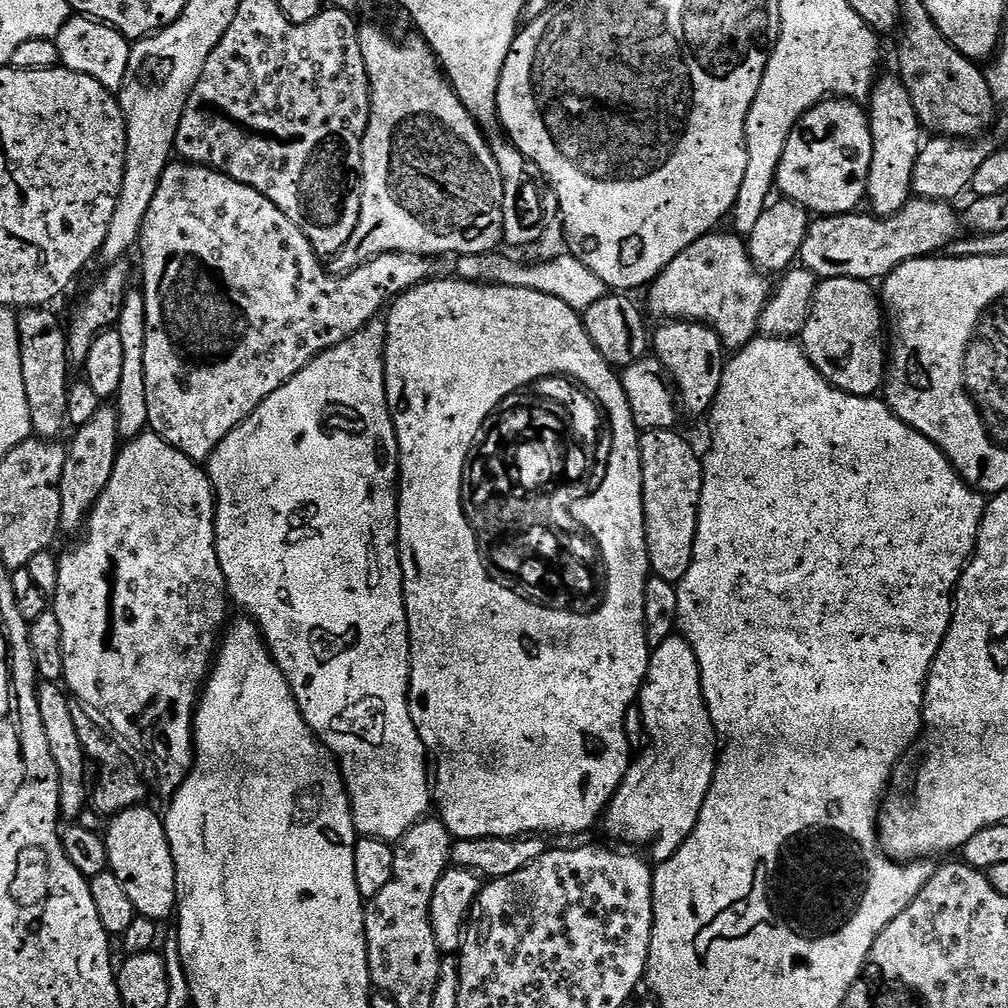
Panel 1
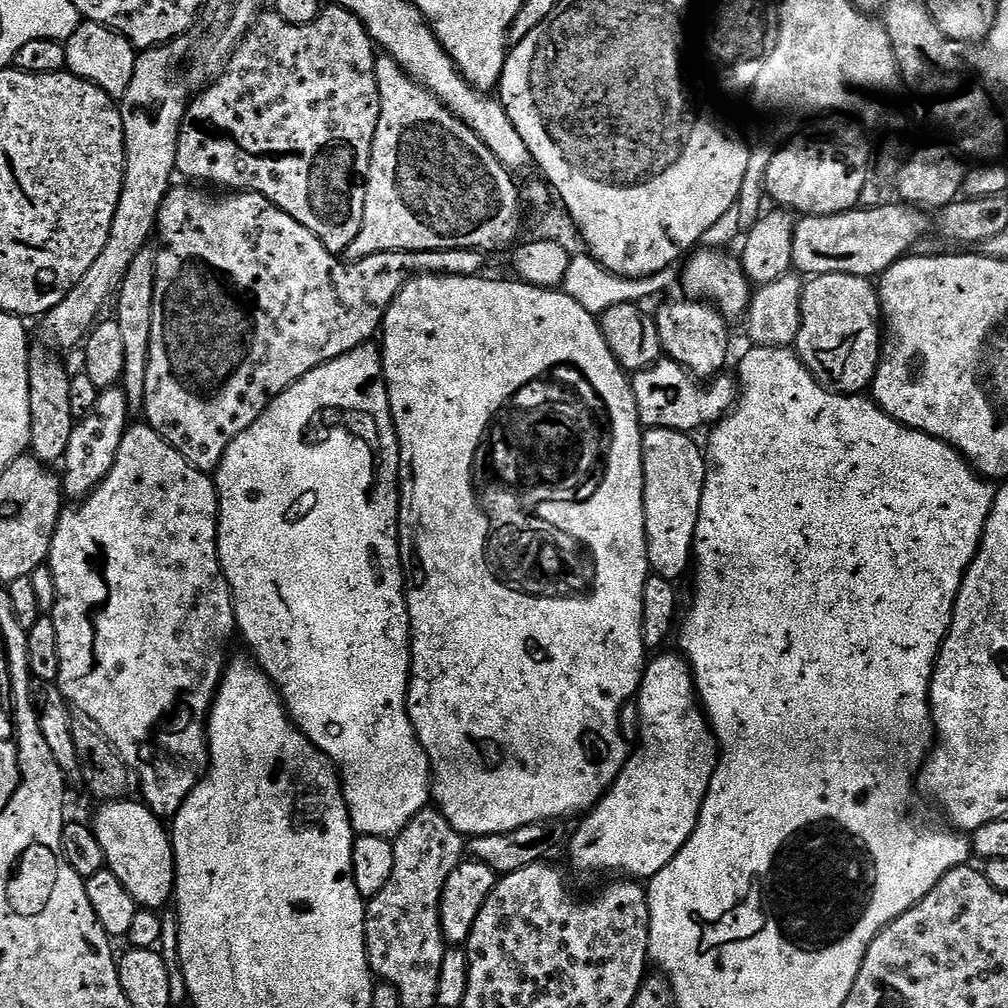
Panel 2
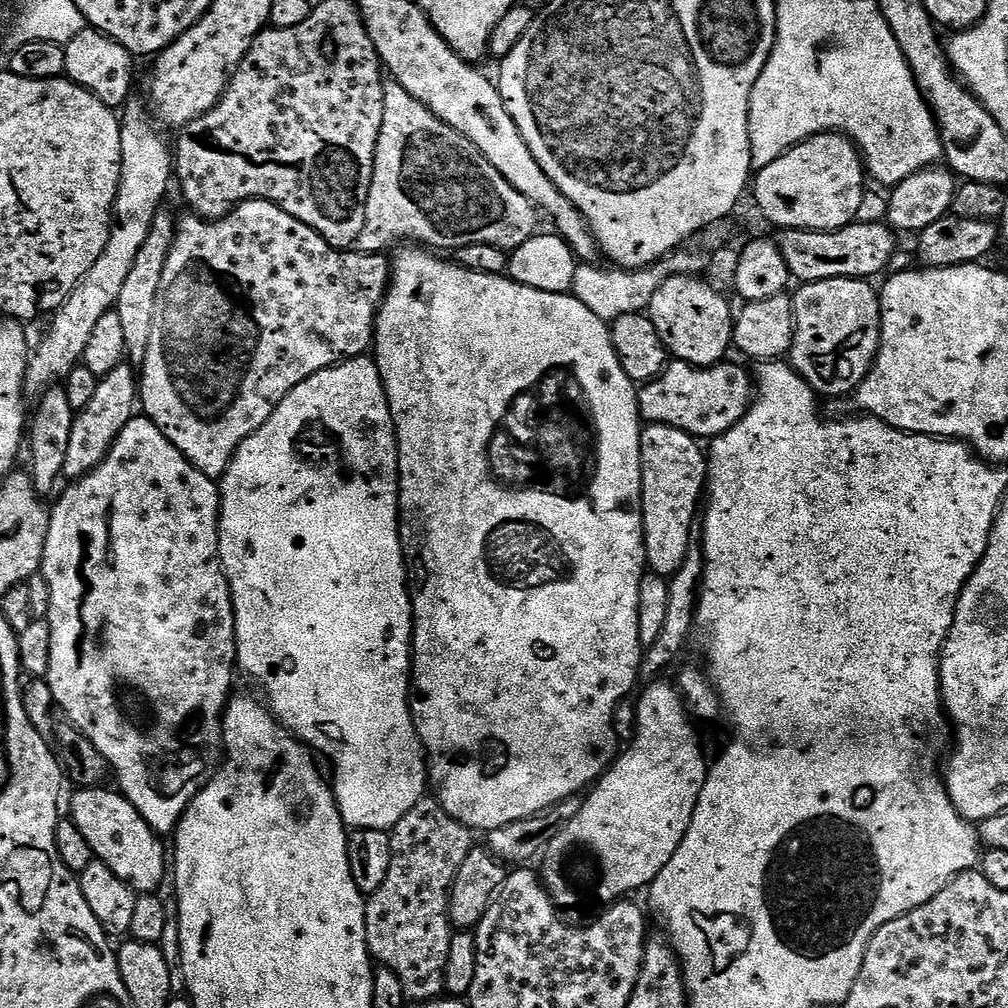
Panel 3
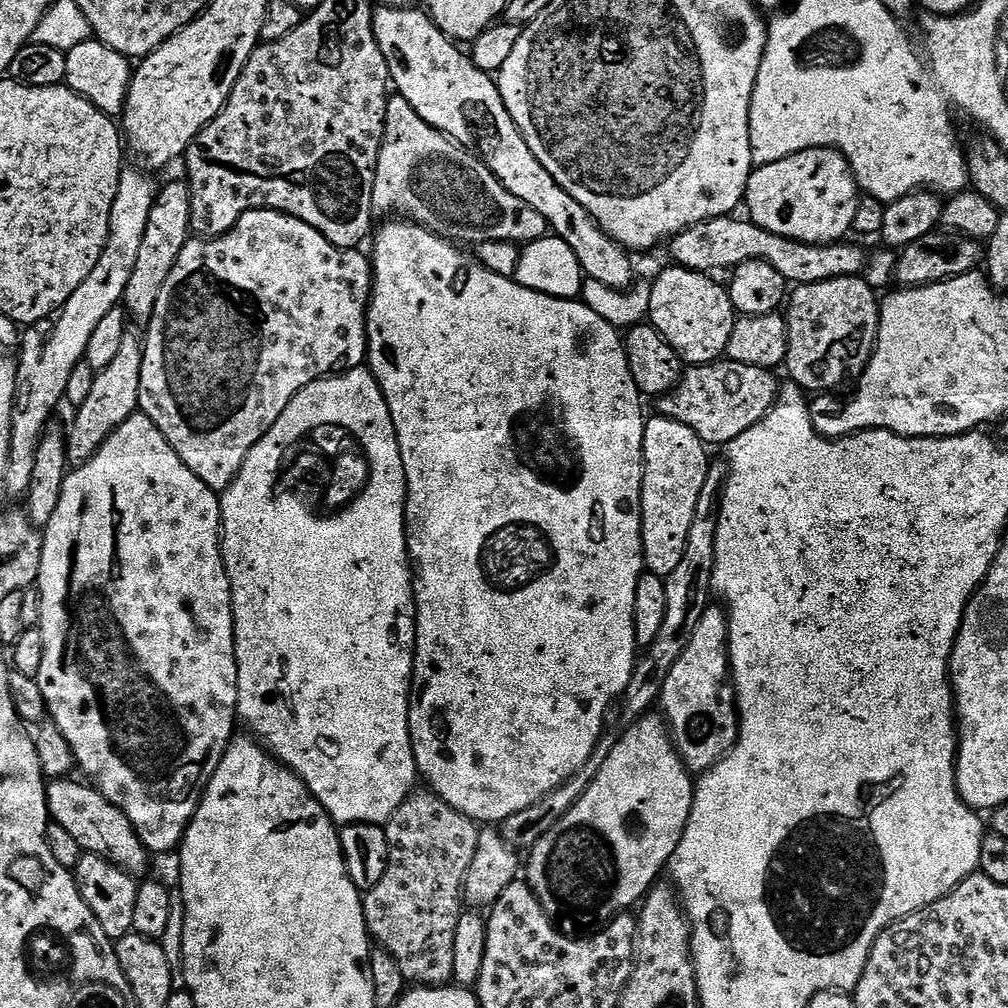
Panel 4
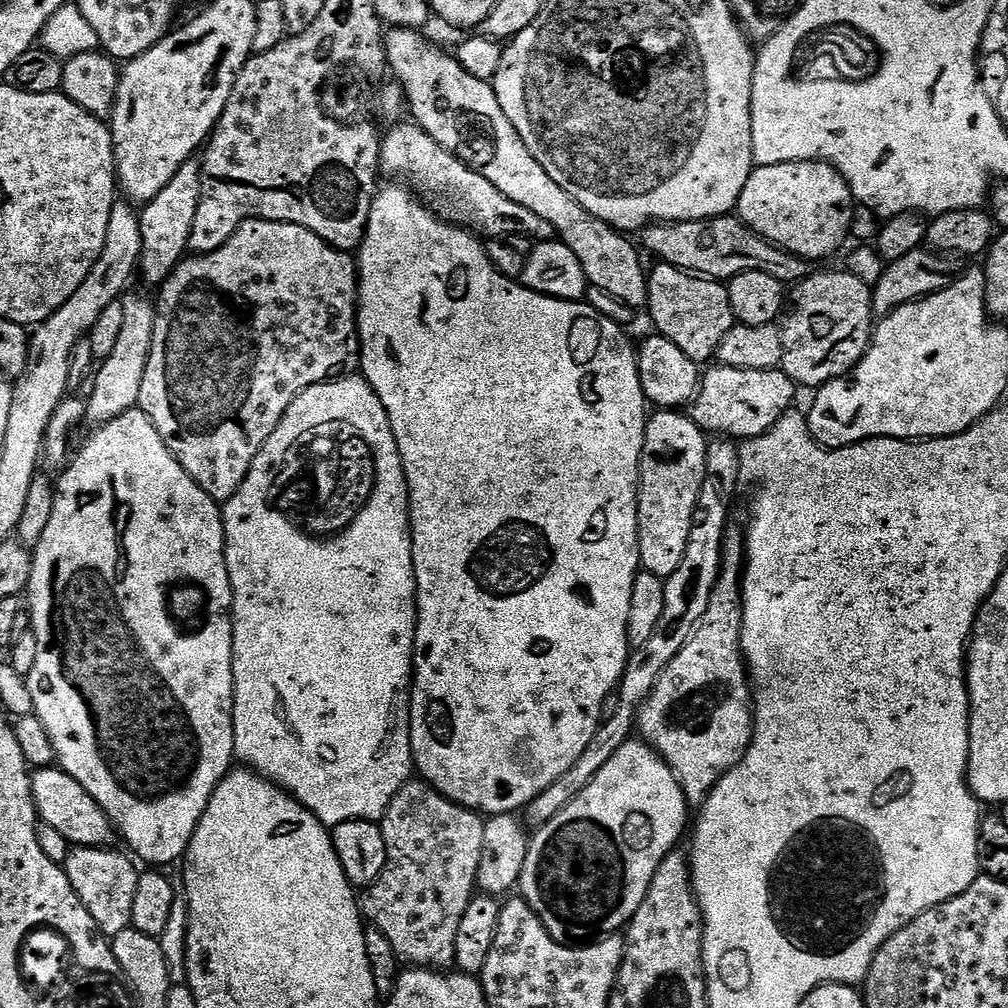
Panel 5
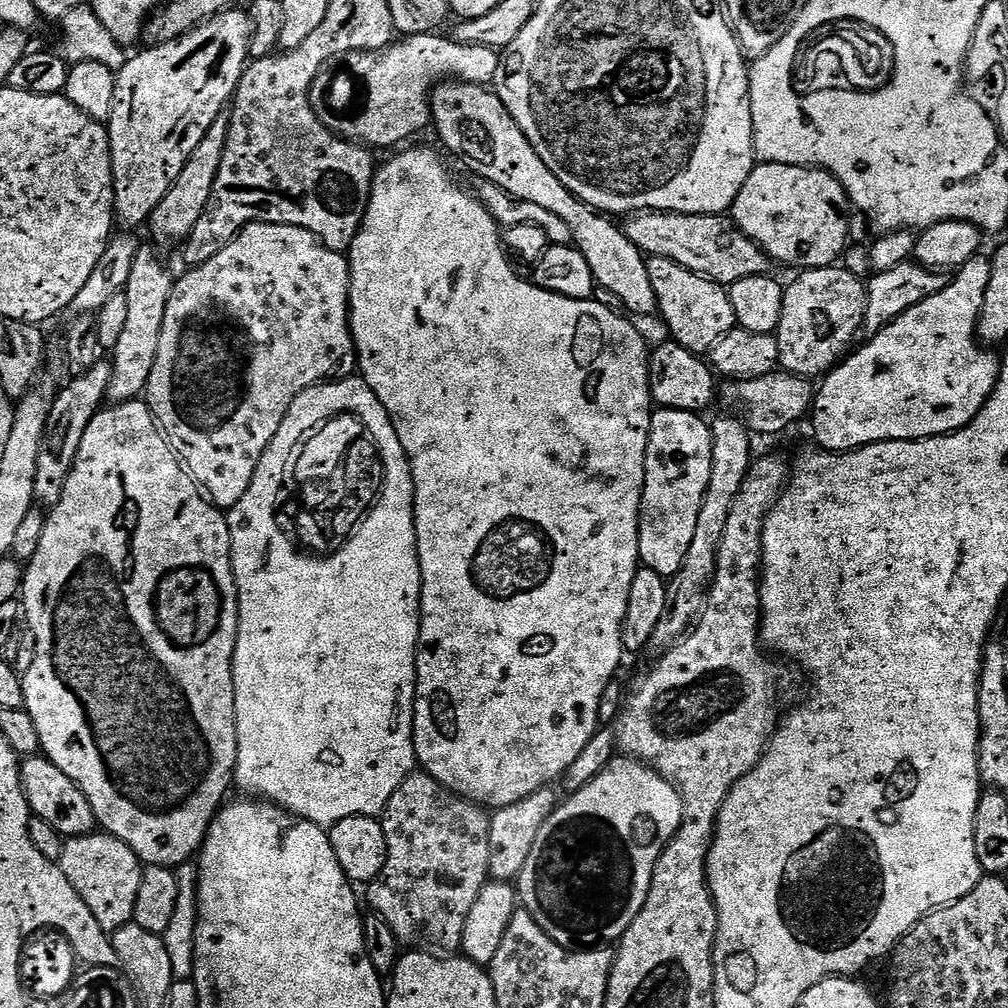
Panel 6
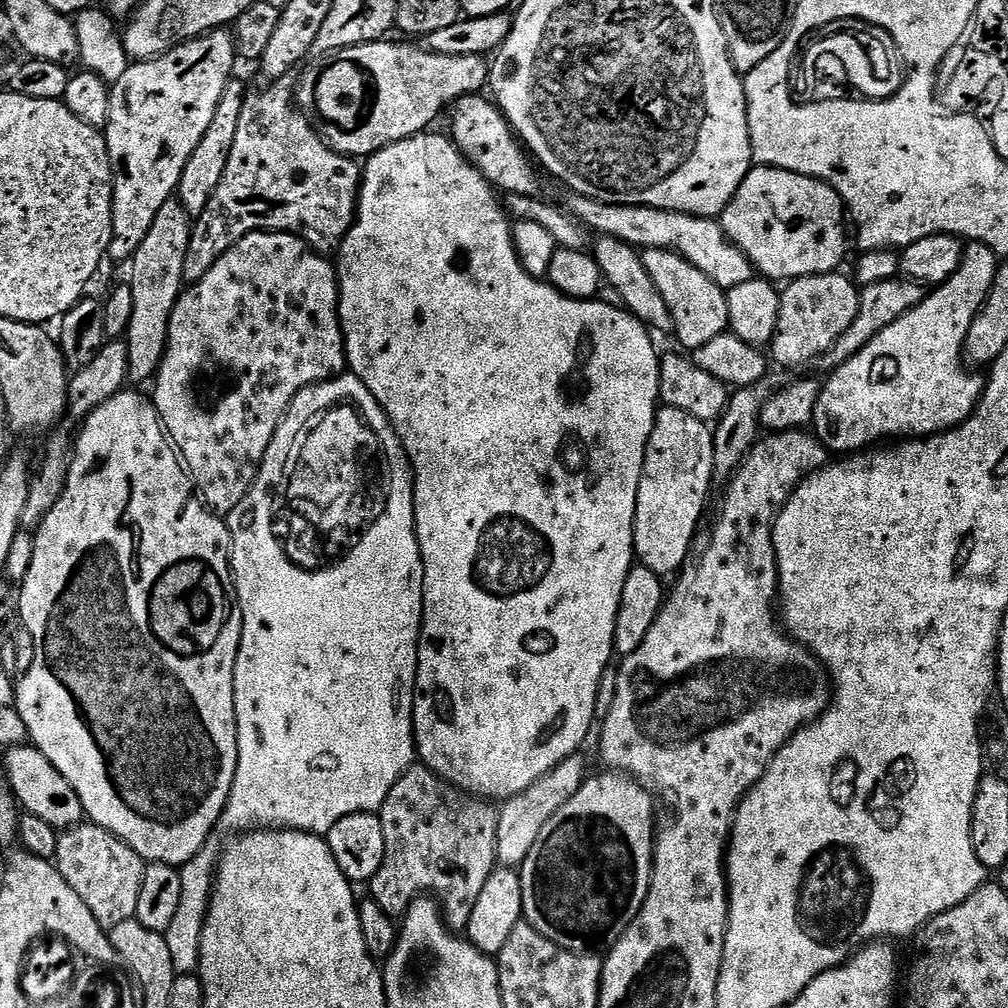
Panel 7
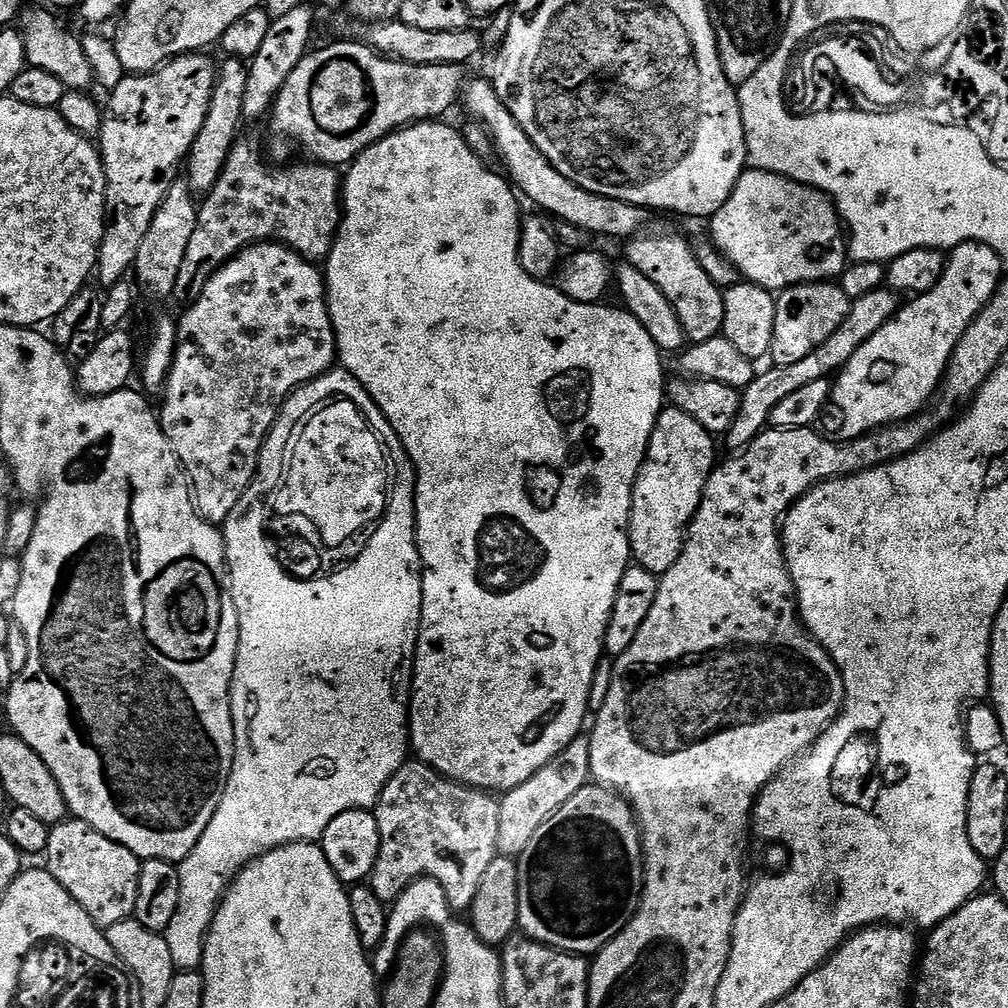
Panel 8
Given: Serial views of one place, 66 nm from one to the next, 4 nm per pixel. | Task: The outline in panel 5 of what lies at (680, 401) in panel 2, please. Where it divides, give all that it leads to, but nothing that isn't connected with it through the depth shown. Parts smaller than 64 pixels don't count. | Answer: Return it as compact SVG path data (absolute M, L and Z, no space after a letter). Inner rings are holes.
M717 363L716 368L712 368L703 373L700 378L700 388L696 392L696 397L690 403L690 417L705 434L715 434L720 438L735 438L737 441L753 440L774 422L778 422L787 412L793 411L796 400L798 386L780 368L770 370L738 370L734 366L726 366Z

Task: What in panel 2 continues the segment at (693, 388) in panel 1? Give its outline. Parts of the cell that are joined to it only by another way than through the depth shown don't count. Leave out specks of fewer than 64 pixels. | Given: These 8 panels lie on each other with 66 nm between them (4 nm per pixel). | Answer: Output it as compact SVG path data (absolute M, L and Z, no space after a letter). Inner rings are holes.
M680 300L674 301L673 304L664 304L654 312L660 346L667 359L687 368L697 381L707 382L725 371L730 324L716 311L715 307L703 302Z

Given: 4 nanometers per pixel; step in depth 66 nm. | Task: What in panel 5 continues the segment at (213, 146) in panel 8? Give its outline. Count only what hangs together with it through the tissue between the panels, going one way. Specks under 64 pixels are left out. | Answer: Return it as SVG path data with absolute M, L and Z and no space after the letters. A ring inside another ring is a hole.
M193 158L180 167L178 174L166 182L162 190L140 212L142 226L142 254L138 265L139 275L148 284L163 286L170 274L185 259L188 243L194 230L194 217L198 214L198 202L202 198L204 170L199 159Z

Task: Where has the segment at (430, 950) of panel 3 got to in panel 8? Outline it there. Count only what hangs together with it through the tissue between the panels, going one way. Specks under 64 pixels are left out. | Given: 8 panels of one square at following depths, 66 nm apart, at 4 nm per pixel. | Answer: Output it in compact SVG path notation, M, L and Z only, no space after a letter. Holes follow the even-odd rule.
M405 762L390 778L390 782L386 782L380 801L374 809L380 831L380 849L378 862L370 877L370 886L384 904L391 906L413 882L421 876L431 876L442 886L442 890L446 890L446 898L453 910L458 914L467 913L478 895L478 886L482 886L482 878L485 877L490 862L494 862L498 854L496 847L500 801L491 792L449 780L428 764L412 763Z

